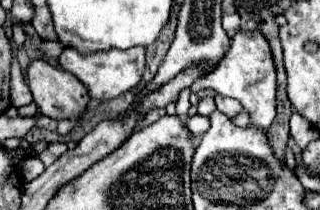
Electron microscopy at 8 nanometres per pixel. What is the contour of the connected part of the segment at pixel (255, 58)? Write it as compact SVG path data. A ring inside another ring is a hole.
M259 29L257 31L237 31L231 39L231 49L221 61L221 65L217 65L213 73L193 81L189 89L193 93L201 89L215 89L221 95L233 97L249 111L253 127L269 129L277 113L277 99L275 99L277 81L275 81L275 63L271 57L271 47L265 35Z

